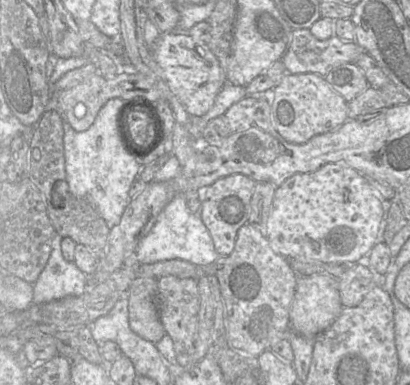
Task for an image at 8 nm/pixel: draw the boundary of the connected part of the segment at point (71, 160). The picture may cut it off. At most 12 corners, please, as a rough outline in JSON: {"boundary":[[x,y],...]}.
{"boundary":[[108,100],[90,128],[63,121],[70,191],[111,229],[142,169],[119,139],[127,102]]}

